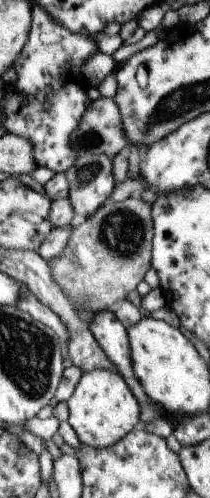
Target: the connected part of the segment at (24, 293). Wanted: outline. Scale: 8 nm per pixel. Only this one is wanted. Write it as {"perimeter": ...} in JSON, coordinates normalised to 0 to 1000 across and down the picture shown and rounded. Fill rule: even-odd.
{"perimeter":[[[114,572],[90,574],[90,598],[81,598],[76,618],[138,631],[157,643],[224,655],[262,671],[290,703],[310,705],[329,675],[319,675],[319,663],[310,663],[290,639],[176,602]]]}

